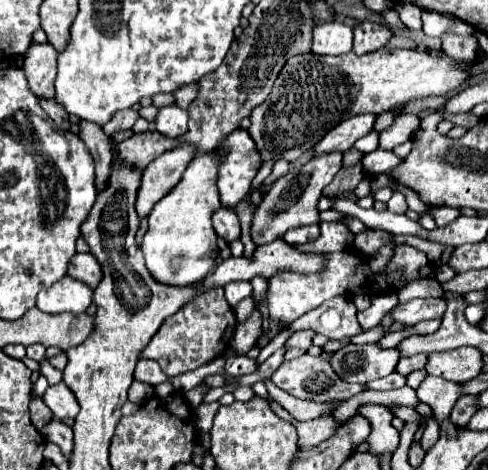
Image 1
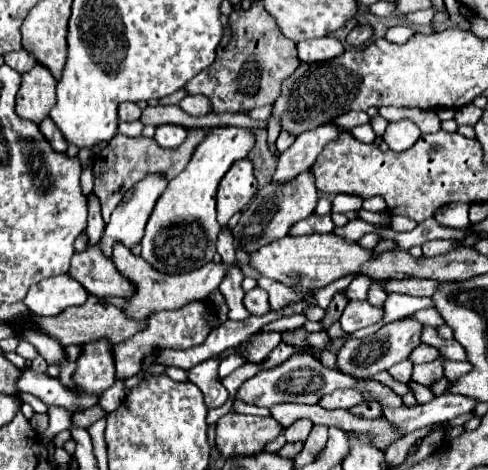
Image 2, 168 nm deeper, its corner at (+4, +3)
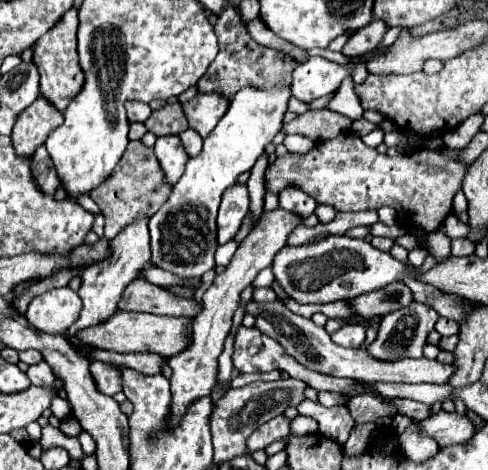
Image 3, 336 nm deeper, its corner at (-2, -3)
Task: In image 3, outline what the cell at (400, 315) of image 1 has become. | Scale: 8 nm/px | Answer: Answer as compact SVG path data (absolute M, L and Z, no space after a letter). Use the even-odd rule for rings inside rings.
M352 323L352 325L340 327L340 329L332 335L332 339L334 339L334 343L338 343L338 345L342 345L342 347L360 347L362 341L364 341L364 333L366 333L366 327Z

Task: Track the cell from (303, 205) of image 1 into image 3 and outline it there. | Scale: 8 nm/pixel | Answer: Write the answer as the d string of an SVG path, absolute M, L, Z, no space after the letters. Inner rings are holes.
M276 207L274 211L262 211L258 221L254 223L248 237L238 245L238 251L234 253L230 265L222 275L214 277L214 283L204 293L202 311L192 319L192 343L182 353L170 357L168 365L172 367L172 391L174 391L174 403L178 407L186 407L190 399L196 399L198 395L210 395L210 389L216 383L216 369L218 369L218 355L224 349L224 341L232 329L232 315L238 309L240 293L252 283L252 279L272 265L274 255L286 245L288 235L300 225L304 219L296 215L294 211L282 211L282 207Z

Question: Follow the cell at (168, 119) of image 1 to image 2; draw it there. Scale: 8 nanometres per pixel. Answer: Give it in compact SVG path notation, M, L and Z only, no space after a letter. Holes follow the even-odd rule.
M160 125L156 127L154 139L164 149L176 149L186 139L186 129L180 125Z

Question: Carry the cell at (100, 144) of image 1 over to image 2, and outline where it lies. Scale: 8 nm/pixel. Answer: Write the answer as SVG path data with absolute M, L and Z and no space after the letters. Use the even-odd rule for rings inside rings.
M90 195L88 197L88 209L90 209L90 215L88 215L88 227L86 227L86 237L88 237L88 247L98 243L100 237L102 237L102 231L104 231L104 221L102 221L102 213L100 213L100 203L96 199L96 195Z

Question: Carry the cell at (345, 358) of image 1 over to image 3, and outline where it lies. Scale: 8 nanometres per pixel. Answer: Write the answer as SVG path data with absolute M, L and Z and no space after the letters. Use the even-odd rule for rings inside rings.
M410 303L410 307L402 307L398 311L392 311L382 319L382 329L378 329L376 341L368 347L368 353L374 359L380 361L398 361L404 357L422 357L422 349L426 345L428 333L434 329L434 323L438 321L438 315L432 307L426 307L424 303Z

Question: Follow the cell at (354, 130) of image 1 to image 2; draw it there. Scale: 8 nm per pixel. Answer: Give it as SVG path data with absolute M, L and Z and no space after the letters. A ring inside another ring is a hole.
M320 125L316 129L310 129L308 133L300 133L300 137L296 137L296 141L280 155L272 181L278 185L286 185L294 177L298 177L314 163L324 145L334 141L340 133L342 131L334 125Z

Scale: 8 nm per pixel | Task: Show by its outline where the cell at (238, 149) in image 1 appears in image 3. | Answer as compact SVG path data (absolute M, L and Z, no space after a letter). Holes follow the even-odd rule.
M236 183L234 187L224 191L218 211L218 243L226 243L236 235L248 211L250 211L250 195L246 185Z

